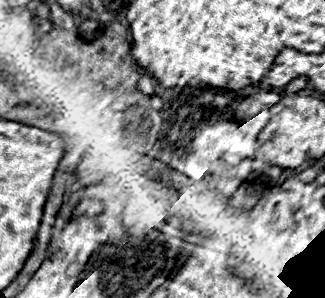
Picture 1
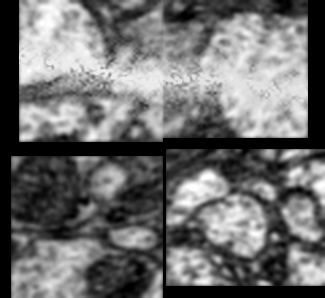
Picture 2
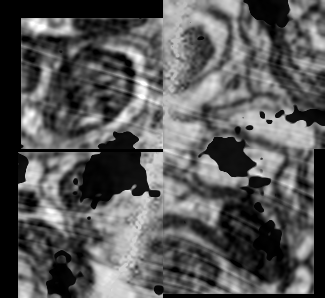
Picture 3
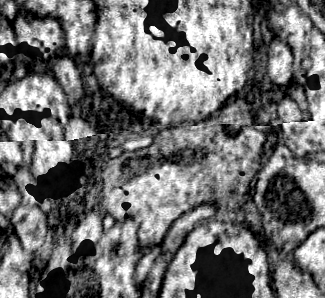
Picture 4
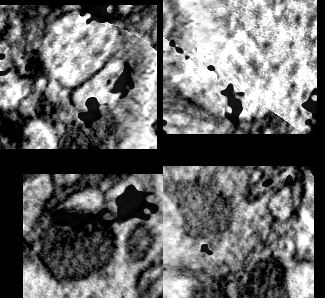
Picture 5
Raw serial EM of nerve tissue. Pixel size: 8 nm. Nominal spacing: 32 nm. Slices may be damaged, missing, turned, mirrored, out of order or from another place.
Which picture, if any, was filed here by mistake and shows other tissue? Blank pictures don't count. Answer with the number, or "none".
3

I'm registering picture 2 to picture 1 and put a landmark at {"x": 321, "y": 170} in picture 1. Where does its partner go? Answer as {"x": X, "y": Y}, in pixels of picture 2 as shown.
{"x": 229, "y": 266}

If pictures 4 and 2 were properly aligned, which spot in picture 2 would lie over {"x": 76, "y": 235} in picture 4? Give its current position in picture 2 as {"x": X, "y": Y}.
{"x": 110, "y": 196}

